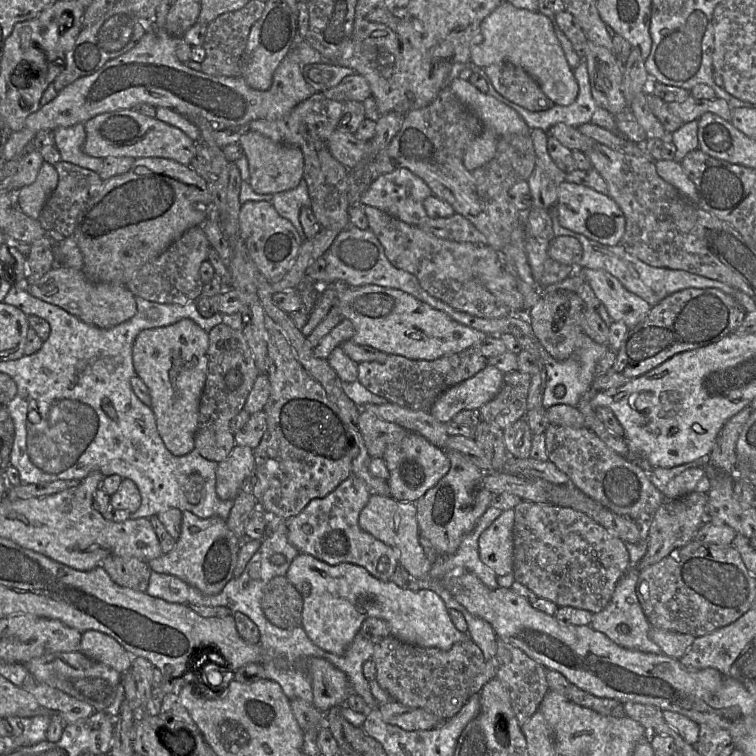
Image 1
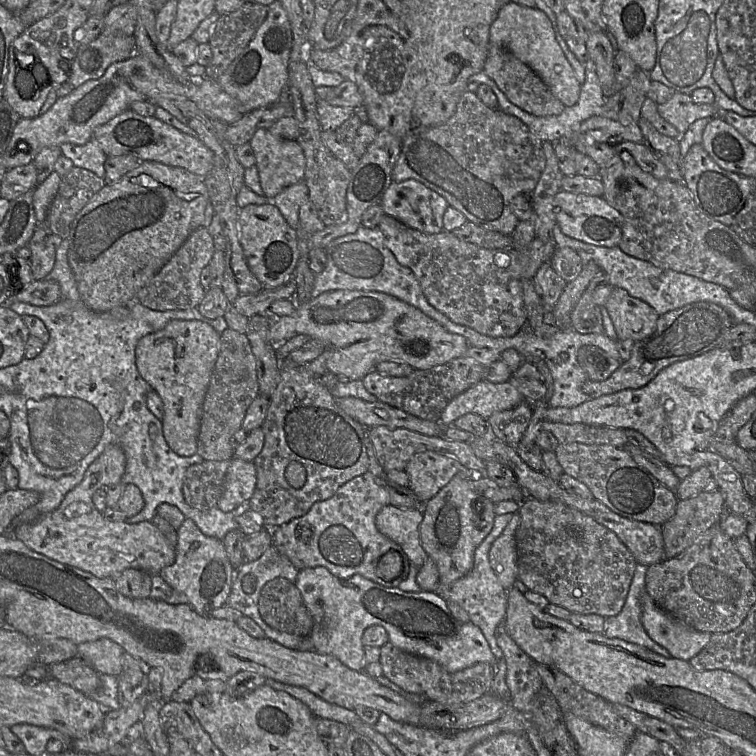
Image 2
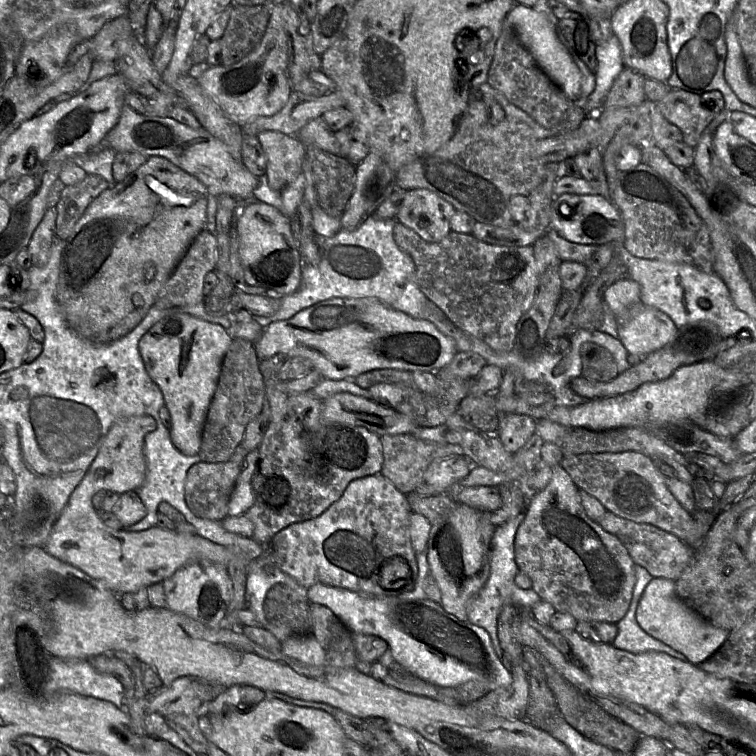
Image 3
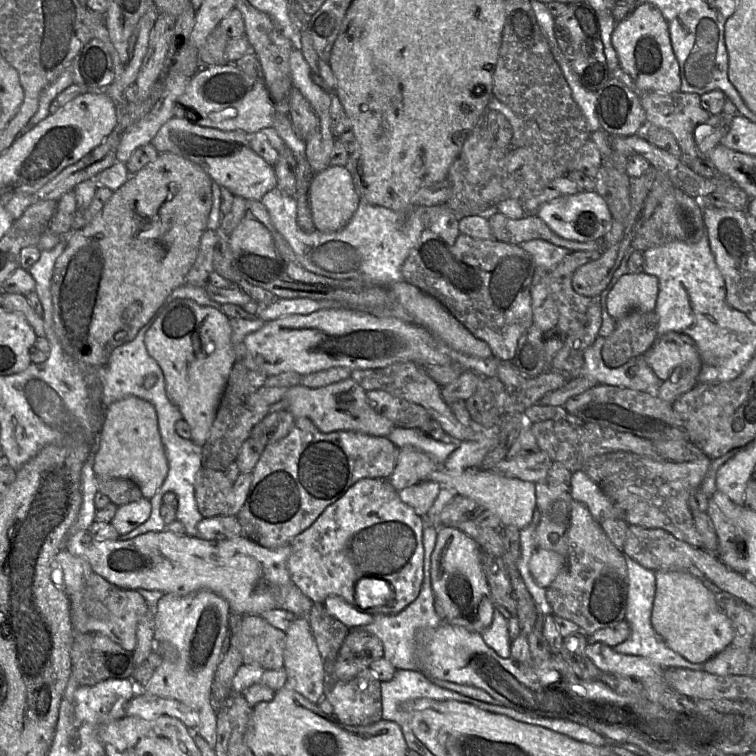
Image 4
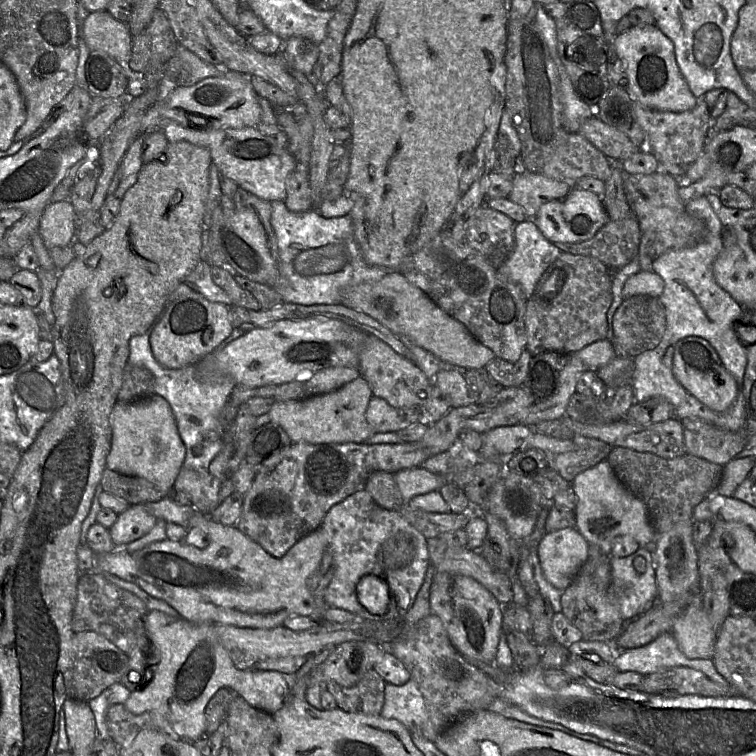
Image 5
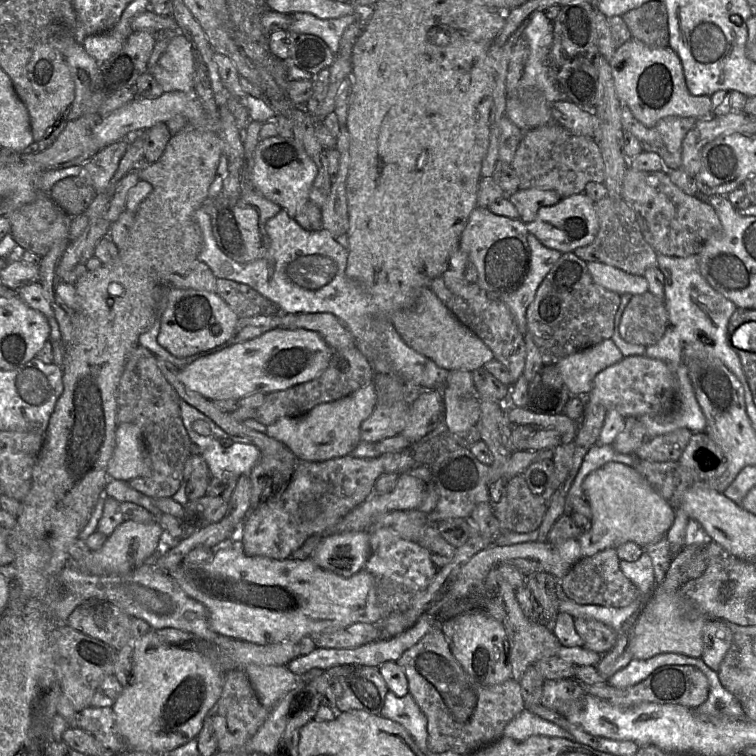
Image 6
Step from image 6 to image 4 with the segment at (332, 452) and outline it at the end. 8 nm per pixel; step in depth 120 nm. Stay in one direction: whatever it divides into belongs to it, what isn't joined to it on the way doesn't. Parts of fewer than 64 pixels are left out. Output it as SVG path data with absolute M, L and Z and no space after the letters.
M351 377L320 388L301 385L288 388L284 398L286 409L294 418L306 417L323 433L335 431L355 431L371 436L386 437L394 424L378 414L369 404L366 391Z

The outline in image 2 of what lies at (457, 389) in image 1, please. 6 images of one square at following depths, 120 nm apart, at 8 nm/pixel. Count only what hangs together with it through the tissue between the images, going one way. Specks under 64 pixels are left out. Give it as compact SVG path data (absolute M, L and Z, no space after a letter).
M483 379L452 399L439 422L442 426L452 425L468 413L489 418L496 412L516 407L524 400L524 396L509 381L492 383Z

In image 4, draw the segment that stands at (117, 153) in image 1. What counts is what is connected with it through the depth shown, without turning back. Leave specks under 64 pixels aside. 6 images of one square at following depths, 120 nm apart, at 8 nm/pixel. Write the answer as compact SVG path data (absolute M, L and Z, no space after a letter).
M172 117L150 143L160 154L170 152L198 164L213 182L245 200L260 201L267 192L277 187L274 167L252 150L248 134L242 131L222 131Z

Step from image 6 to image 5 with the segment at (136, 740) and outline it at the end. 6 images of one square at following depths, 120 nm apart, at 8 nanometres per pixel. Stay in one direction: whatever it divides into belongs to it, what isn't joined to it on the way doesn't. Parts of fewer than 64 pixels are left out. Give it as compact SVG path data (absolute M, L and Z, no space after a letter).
M150 610L146 616L145 632L152 645L150 676L145 684L134 691L123 703L133 714L156 711L170 723L173 731L183 740L197 740L206 735L205 709L210 699L223 687L244 698L253 707L274 714L289 695L289 677L277 671L238 669L228 652L214 634L212 622L193 623L182 617L172 617L158 610Z

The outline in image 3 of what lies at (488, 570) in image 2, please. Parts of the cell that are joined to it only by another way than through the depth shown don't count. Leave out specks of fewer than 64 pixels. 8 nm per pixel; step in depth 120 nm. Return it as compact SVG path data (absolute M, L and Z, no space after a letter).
M524 512L520 513L515 518L504 522L500 526L496 526L491 542L489 578L483 588L467 603L468 621L484 628L488 632L498 657L509 671L512 670L513 665L504 656L504 651L498 638L497 626L498 617L502 607L508 603L516 605L516 592L520 589L516 586L514 581L519 572L519 568L515 561L515 536L523 518L525 518Z

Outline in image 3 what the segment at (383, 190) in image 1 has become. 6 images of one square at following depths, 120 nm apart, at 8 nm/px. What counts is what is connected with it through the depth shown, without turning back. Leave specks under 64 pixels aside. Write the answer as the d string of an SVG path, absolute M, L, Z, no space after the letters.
M422 188L407 190L395 217L397 222L413 229L427 242L439 242L452 230L450 221L456 209L437 194Z

